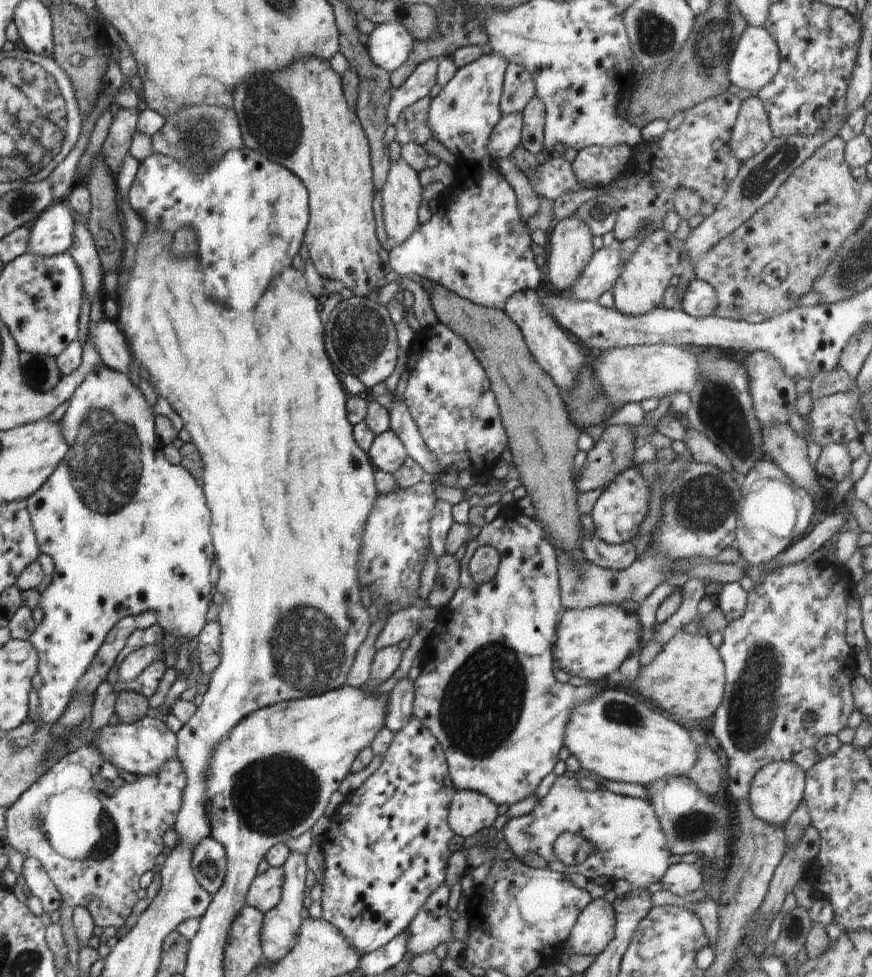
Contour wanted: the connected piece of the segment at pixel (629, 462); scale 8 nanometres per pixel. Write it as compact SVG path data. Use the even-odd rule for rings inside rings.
M606 426L593 449L587 452L583 466L576 471L574 490L578 494L606 488L619 472L634 466L633 454L640 439L631 433L631 428Z

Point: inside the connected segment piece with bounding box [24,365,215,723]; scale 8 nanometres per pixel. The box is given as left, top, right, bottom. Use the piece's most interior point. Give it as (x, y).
(147, 546)

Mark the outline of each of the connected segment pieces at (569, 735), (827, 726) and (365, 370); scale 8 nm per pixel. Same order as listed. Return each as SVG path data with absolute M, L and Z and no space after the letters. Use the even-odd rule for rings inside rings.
M606 685L605 689L598 691L592 699L578 703L577 707L573 708L564 731L563 746L578 760L581 768L588 770L592 776L598 775L607 781L634 783L646 787L660 779L686 775L693 767L698 746L688 733L680 722L662 716L658 708L640 700L640 696L618 690L614 685Z
M804 562L772 568L763 578L763 582L753 586L747 592L747 607L744 614L736 620L728 623L728 626L721 632L723 642L718 649L725 668L725 685L721 703L717 706L712 721L711 735L716 737L719 745L724 749L728 757L728 776L730 790L736 802L747 799L754 775L765 764L772 761L790 761L791 758L801 750L814 749L814 745L827 734L838 734L840 730L847 726L847 720L851 712L854 712L855 704L852 702L852 692L850 692L850 682L854 678L854 660L852 647L846 642L846 619L847 619L847 599L848 595L840 589L838 574L829 569L819 570L815 567L808 567ZM844 698L848 698L848 710L842 710Z
M352 296L342 299L332 310L332 314L330 314L324 329L323 342L324 346L326 346L326 354L328 354L328 358L332 362L332 366L336 368L335 371L341 377L346 374L358 377L358 380L364 384L366 393L369 393L376 384L384 382L392 374L394 366L398 364L398 351L400 347L398 346L394 325L385 305L381 305L367 297Z

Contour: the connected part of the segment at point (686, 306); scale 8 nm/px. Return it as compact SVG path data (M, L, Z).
M690 280L681 307L693 317L714 315L717 309L717 294L706 281Z

